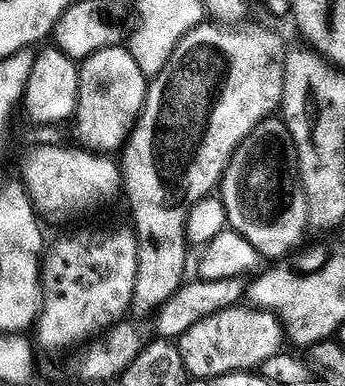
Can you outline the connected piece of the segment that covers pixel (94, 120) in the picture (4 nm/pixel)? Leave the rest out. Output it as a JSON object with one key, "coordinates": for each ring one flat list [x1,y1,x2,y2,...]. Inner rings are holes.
{"coordinates":[[130,48,102,49,79,65,79,133,91,151,122,150,147,98,148,77,137,67]]}

